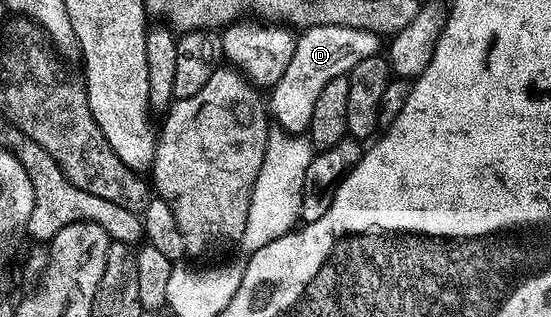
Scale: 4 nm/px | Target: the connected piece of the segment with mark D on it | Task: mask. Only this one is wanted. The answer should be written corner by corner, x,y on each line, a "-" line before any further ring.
323,25
303,30
296,38
294,55
282,79
270,90
270,111
274,121
285,133
307,134
310,115
314,115
314,103
318,94
330,79
345,76
362,59
377,56
382,49
382,37
379,33
358,31
354,27

